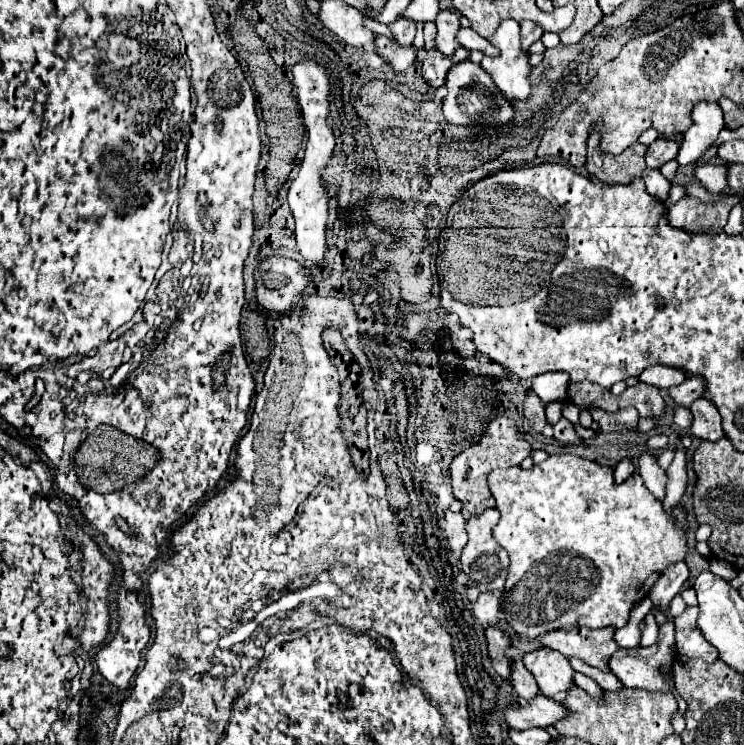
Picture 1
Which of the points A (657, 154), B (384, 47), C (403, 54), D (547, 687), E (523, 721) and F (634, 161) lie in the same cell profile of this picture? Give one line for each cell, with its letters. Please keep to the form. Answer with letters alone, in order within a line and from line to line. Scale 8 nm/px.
A
B C
D
E
F

